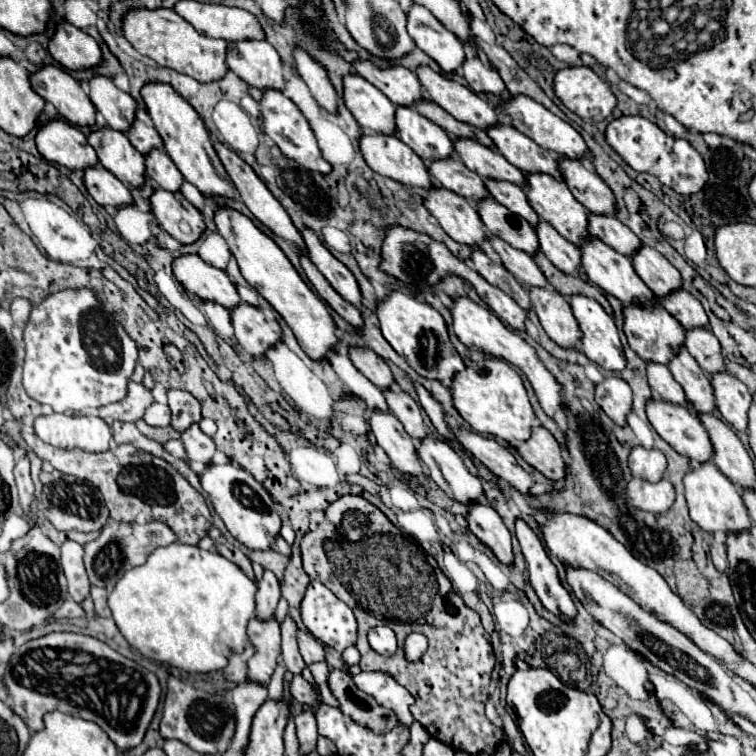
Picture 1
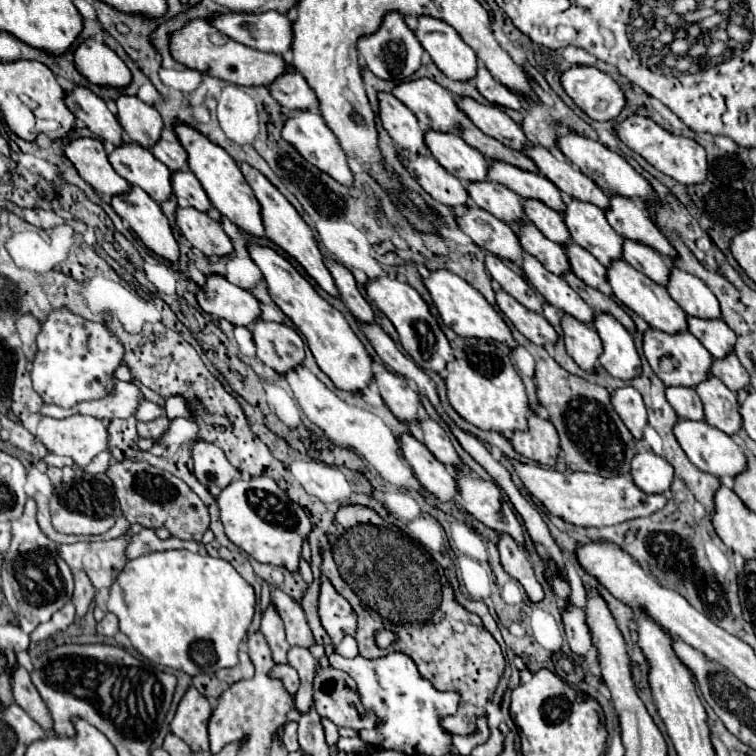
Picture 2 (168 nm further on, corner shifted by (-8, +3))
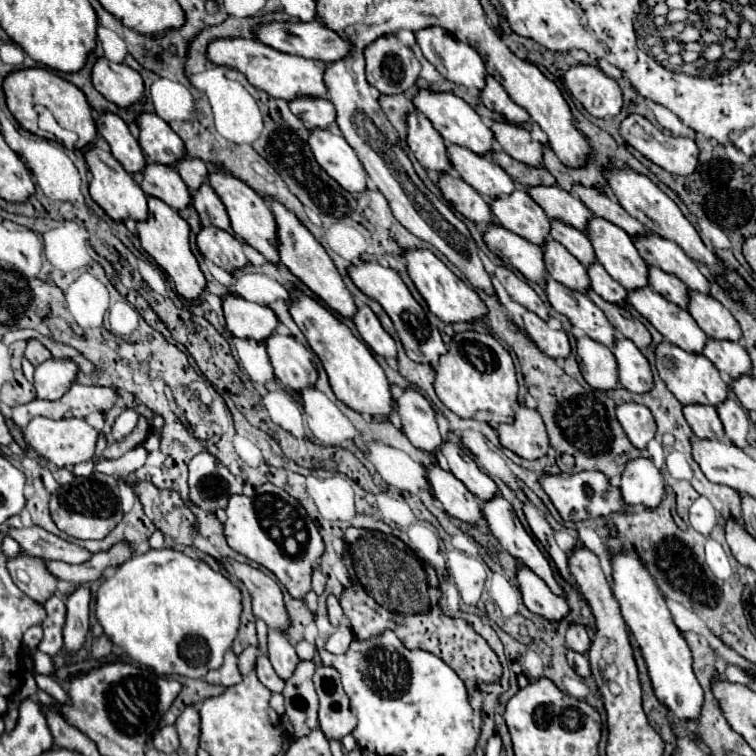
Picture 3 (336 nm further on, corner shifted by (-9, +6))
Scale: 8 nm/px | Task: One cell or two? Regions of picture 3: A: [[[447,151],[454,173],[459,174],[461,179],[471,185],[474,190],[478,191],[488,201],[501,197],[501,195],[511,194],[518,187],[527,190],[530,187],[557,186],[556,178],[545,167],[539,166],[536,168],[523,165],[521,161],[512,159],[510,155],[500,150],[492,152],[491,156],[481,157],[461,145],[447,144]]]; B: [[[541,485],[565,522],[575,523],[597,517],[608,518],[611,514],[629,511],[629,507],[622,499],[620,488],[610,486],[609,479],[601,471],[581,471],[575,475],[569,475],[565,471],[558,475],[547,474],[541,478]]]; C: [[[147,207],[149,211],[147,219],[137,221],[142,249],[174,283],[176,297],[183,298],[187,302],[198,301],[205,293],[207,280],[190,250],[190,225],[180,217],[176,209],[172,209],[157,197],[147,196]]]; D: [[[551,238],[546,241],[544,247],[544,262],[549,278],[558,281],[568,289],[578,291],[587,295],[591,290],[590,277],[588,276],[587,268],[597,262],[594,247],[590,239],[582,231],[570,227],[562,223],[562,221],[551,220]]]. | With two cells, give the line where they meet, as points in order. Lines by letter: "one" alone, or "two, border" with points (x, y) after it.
A: two, border (491, 156), (504, 171), (518, 186)
B: one
C: one
D: two, border (551, 238), (557, 240), (587, 267)

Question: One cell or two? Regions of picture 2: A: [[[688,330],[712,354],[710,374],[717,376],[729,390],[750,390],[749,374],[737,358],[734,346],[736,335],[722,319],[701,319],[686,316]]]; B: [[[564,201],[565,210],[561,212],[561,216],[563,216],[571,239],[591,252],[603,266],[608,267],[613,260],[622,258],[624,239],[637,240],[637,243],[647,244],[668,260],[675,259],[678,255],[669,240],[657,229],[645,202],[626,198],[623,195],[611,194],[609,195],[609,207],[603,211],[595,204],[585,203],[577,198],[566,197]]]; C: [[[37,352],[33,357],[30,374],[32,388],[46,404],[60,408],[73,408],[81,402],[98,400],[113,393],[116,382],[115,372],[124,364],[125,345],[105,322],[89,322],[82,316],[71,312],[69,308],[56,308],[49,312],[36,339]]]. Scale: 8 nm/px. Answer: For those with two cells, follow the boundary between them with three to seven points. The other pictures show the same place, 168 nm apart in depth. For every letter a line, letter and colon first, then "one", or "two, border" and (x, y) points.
A: two, border (733, 351), (731, 350), (722, 358), (712, 357)
B: two, border (604, 211), (606, 221), (624, 238)
C: one

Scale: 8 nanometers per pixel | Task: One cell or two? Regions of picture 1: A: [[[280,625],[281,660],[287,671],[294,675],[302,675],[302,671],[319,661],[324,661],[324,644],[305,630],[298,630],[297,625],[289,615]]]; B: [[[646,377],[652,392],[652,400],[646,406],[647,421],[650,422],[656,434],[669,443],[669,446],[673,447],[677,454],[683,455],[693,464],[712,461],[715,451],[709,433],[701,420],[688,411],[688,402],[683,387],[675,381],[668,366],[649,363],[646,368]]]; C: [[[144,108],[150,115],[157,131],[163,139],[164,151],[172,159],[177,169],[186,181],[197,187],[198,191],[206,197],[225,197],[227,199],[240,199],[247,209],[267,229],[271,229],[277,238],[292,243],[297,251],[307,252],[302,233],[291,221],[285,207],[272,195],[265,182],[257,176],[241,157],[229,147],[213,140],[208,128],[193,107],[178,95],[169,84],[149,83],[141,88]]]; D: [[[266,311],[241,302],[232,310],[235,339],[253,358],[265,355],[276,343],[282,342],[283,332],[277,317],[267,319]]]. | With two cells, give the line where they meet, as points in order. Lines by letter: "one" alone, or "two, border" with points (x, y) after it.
A: two, border (297, 629), (295, 637), (298, 653), (307, 666)
B: two, border (652, 398), (660, 398), (666, 402), (686, 408)
C: two, border (213, 140), (213, 148), (218, 159), (239, 197)
D: one

